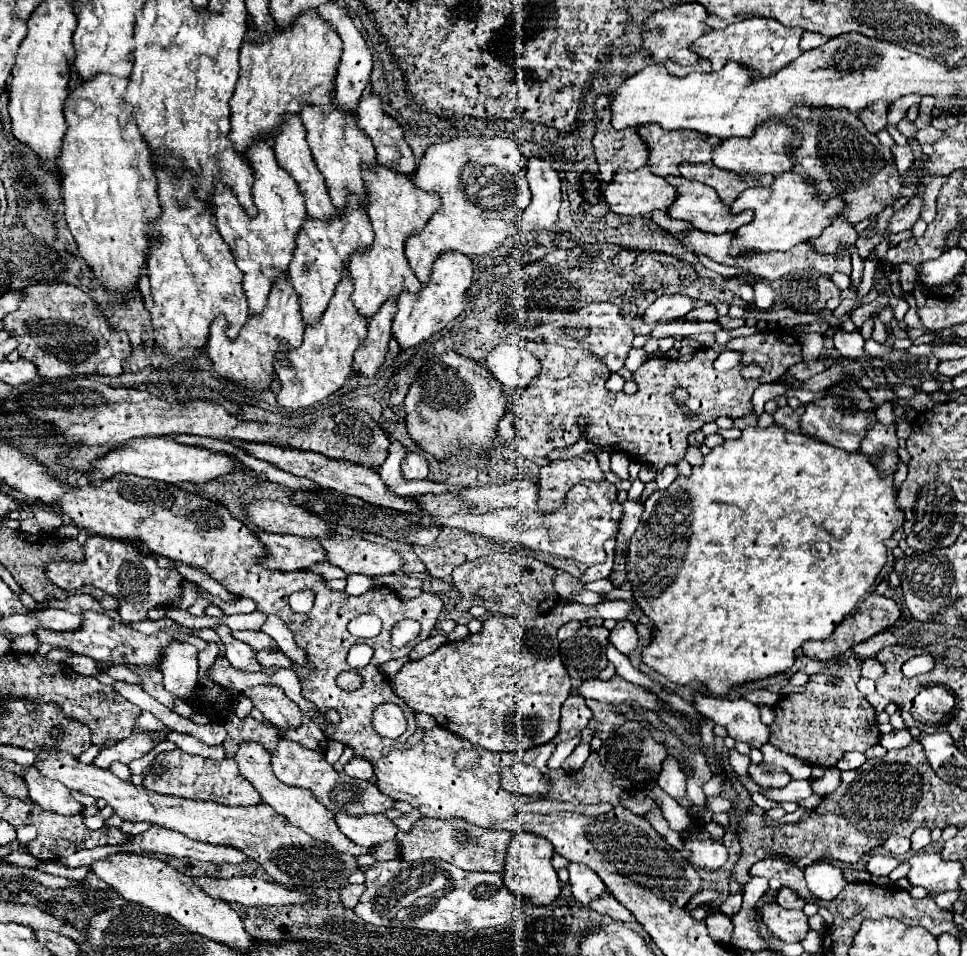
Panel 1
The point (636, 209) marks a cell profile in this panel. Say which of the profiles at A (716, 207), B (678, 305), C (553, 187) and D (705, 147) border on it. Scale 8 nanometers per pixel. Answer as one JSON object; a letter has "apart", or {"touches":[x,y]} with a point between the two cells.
{"A":{"touches":[674,191]},"B":"apart","C":"apart","D":{"touches":[653,172]}}

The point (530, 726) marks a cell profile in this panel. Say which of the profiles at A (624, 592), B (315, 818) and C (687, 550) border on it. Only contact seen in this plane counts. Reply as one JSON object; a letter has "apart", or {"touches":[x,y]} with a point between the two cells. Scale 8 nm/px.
{"A":{"touches":[618,599]},"B":"apart","C":{"touches":[638,606]}}

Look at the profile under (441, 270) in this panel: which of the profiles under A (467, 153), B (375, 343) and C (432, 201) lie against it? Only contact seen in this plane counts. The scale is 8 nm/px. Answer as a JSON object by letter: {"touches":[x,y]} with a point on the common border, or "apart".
{"A":{"touches":[438,257]},"B":{"touches":[393,318]},"C":{"touches":[409,293]}}

